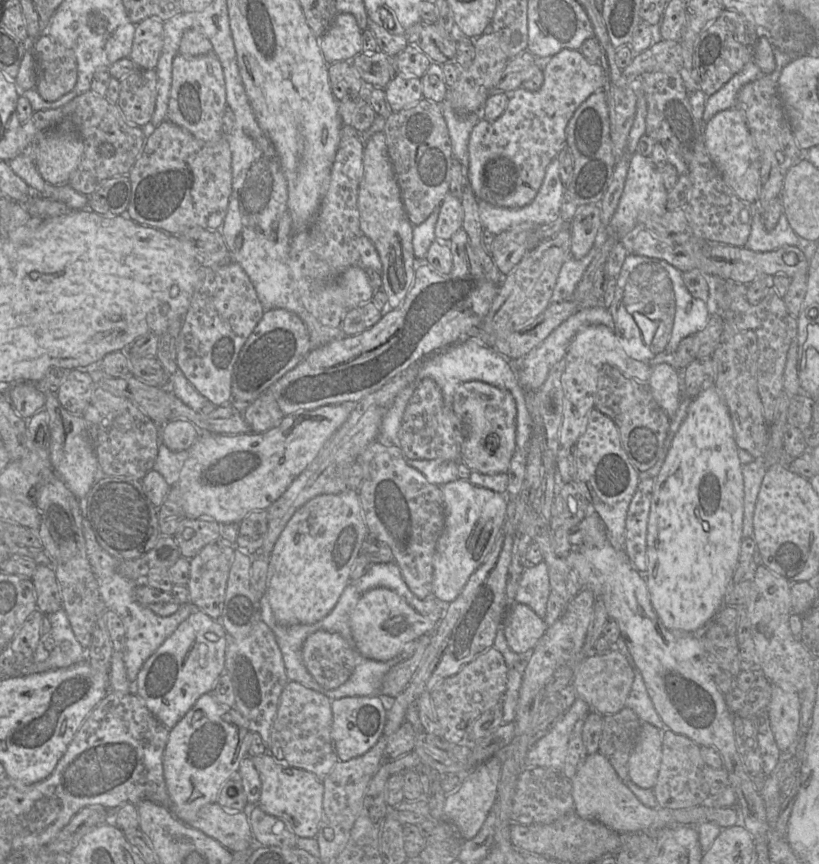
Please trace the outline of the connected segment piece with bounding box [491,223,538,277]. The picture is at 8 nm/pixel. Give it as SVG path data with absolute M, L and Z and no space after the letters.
M522 223L495 236L491 257L504 277L521 261L525 254L532 250L527 248L527 238L535 227L538 226L532 223Z

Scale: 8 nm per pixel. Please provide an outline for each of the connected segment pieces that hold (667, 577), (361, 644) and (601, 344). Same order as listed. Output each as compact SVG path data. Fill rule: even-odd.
M715 386L695 397L655 478L647 526L645 580L663 626L693 632L712 618L738 565L744 482L728 408Z
M385 587L370 589L359 598L351 612L354 647L362 657L388 661L397 656L408 642L432 634L445 614L446 604L438 603L430 614L422 616L393 590Z
M602 324L591 325L579 331L573 338L564 357L565 367L561 376L564 394L563 420L559 432L560 448L572 448L584 433L589 414L595 408L599 370L604 364L616 367L631 380L648 383L652 367L632 359L621 347L615 333Z

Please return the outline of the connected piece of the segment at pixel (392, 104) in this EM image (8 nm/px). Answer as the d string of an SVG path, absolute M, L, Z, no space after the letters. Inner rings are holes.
M397 73L384 88L391 112L399 112L423 98L421 78Z

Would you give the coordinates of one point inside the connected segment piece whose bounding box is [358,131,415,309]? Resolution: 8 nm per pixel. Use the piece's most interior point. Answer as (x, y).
(383, 220)

